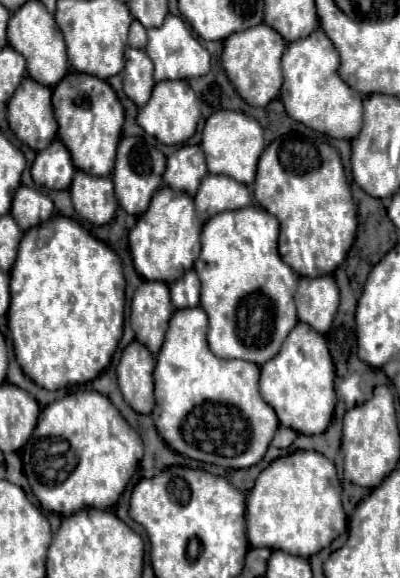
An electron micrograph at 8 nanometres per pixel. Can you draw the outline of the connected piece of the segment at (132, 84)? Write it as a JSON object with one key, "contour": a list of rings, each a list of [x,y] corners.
{"contour":[[[125,49],[125,75],[123,75],[123,91],[125,95],[137,103],[139,107],[145,105],[153,91],[153,63],[143,49]]]}

